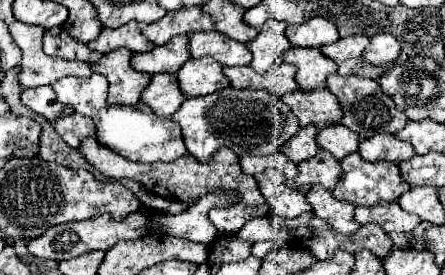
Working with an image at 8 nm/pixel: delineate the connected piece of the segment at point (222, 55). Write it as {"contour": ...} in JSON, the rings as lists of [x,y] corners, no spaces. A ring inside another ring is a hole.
{"contour":[[[217,30],[191,34],[189,50],[191,50],[191,58],[211,56],[223,66],[241,66],[251,62],[251,52],[245,44],[235,42]]]}

